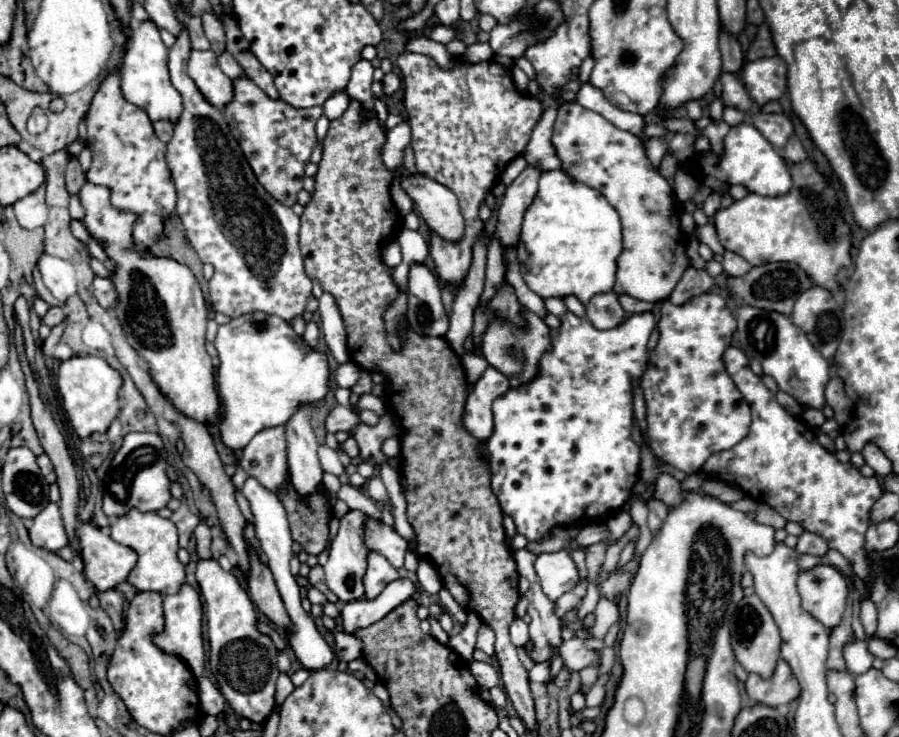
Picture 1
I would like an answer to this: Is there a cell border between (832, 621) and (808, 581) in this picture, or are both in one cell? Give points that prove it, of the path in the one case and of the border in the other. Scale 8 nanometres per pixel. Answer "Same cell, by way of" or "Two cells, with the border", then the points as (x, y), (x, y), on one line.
Same cell, by way of (826, 606)

